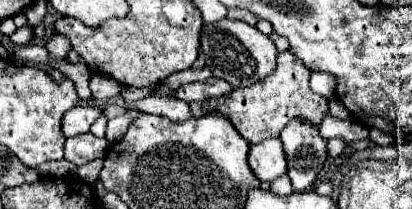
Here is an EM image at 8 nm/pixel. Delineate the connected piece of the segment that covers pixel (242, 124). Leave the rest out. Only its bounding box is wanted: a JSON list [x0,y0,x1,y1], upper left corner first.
[202,51,328,145]

